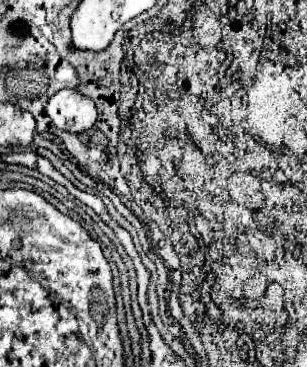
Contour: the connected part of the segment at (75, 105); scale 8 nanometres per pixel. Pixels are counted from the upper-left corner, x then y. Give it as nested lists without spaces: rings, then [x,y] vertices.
[[[75,89],[57,91],[49,99],[45,113],[51,117],[55,127],[69,131],[69,133],[87,131],[97,121],[95,103]]]

